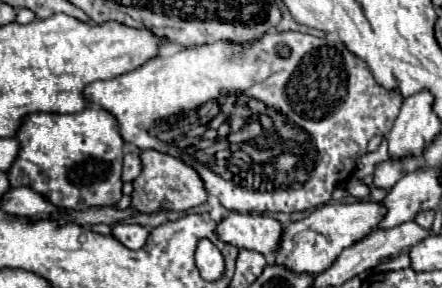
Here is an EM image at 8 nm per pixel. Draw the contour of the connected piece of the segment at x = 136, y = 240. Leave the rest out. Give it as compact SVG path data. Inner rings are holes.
M115 224L115 226L111 226L111 230L113 230L113 236L123 246L127 246L131 250L143 248L143 244L145 244L145 240L149 236L149 232L139 224Z

